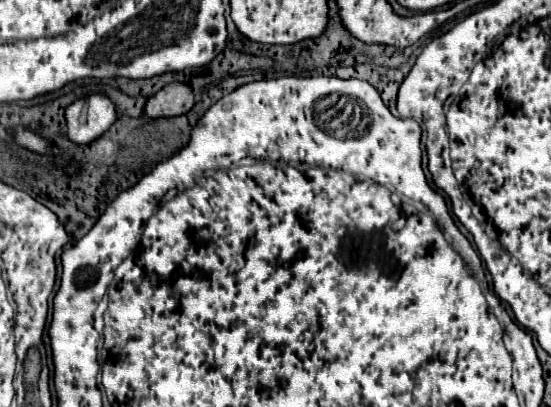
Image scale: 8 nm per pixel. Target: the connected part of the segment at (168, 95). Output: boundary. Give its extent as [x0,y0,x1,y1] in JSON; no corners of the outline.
[144,83,192,117]

